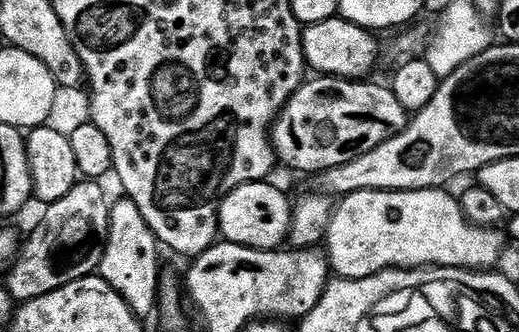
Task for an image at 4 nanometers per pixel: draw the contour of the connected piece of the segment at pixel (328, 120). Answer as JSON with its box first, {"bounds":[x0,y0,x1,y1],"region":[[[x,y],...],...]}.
{"bounds":[271,76,409,172],"region":[[[315,76],[312,82],[311,79],[304,81],[303,85],[299,87],[299,91],[275,115],[275,125],[271,128],[271,142],[275,145],[278,161],[282,165],[284,162],[285,165],[292,166],[295,170],[316,170],[316,172],[322,172],[328,170],[330,166],[340,166],[357,156],[361,156],[365,152],[369,152],[373,148],[377,148],[377,144],[385,144],[385,140],[389,140],[394,134],[404,130],[409,121],[409,111],[403,107],[401,100],[397,100],[397,96],[392,92],[390,85],[383,84],[383,86],[378,86],[375,82],[367,81],[371,80],[352,80],[334,76]]]}

